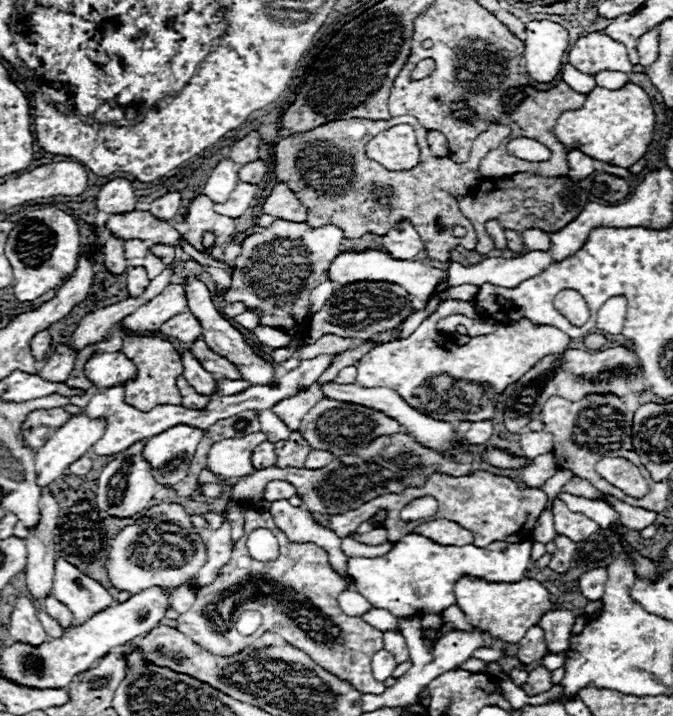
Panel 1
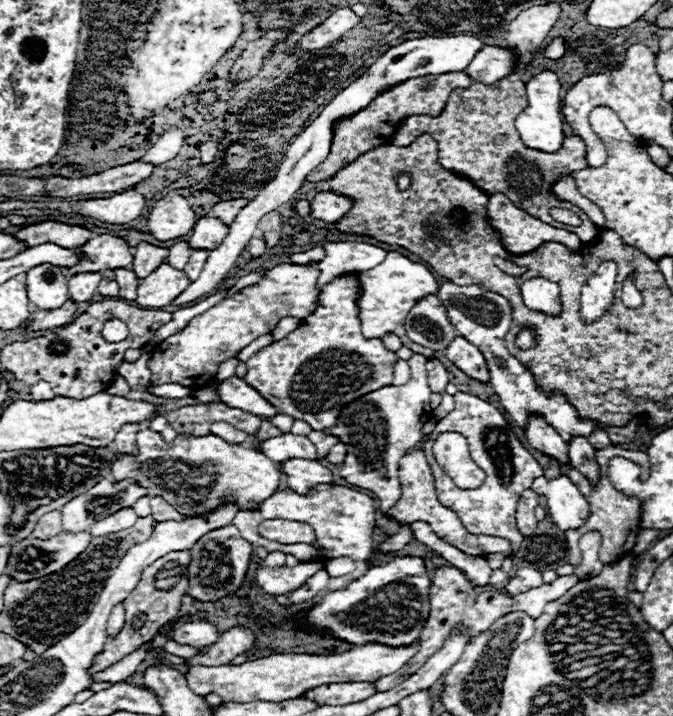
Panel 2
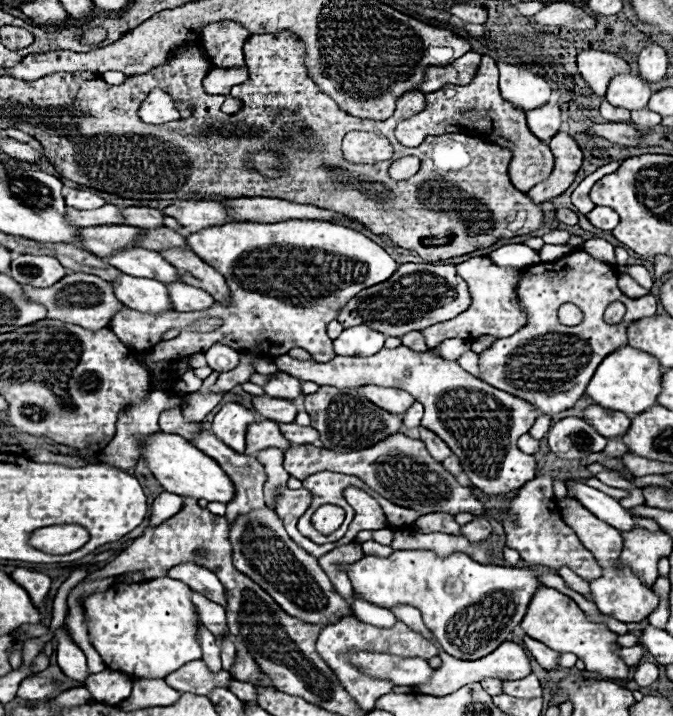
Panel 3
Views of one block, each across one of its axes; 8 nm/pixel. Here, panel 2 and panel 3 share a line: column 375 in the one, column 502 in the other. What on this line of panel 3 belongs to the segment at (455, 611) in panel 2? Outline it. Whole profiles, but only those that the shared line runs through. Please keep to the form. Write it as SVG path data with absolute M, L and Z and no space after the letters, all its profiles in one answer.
M534 674L522 678L522 680L514 680L514 682L504 682L502 684L504 692L516 698L542 698L542 686L538 682L538 678Z

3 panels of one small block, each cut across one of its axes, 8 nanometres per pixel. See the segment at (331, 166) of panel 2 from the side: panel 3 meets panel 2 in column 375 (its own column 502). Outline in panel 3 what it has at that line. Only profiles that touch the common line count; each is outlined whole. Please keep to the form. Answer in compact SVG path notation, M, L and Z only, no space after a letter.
M482 56L482 64L478 72L467 86L446 84L439 92L428 92L426 109L400 123L395 137L403 146L416 148L428 134L438 136L448 132L460 132L460 134L468 132L468 136L508 148L512 152L510 178L512 178L512 184L522 192L528 192L532 186L546 180L552 172L554 158L548 144L534 140L532 132L526 126L526 114L518 108L512 108L500 96L498 66L490 56Z

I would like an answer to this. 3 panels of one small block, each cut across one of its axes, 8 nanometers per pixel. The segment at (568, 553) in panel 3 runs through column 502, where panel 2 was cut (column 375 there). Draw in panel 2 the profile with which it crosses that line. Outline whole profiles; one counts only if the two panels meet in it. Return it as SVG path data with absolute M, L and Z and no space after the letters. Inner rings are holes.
M328 484L328 486L318 486L312 488L308 496L300 496L294 490L286 488L282 492L276 492L262 504L260 510L242 510L234 516L232 520L234 526L238 526L240 534L244 540L248 540L252 546L262 546L268 552L284 552L292 554L300 562L310 562L310 560L332 560L340 556L348 556L352 560L366 560L372 550L374 550L374 528L376 528L376 502L356 490L338 486L338 484ZM268 518L284 518L284 520L298 520L298 522L308 522L318 540L314 546L284 546L278 542L268 542L266 538L258 536L258 524Z

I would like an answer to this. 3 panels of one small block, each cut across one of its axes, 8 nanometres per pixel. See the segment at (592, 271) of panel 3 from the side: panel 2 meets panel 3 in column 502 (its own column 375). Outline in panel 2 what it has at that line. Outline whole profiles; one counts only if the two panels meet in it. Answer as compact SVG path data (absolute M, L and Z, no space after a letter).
M356 272L334 278L320 290L318 308L302 318L296 330L246 360L244 380L282 414L308 422L312 430L332 428L350 402L392 384L394 364L400 358L380 338L364 338L358 316L360 294L362 284Z

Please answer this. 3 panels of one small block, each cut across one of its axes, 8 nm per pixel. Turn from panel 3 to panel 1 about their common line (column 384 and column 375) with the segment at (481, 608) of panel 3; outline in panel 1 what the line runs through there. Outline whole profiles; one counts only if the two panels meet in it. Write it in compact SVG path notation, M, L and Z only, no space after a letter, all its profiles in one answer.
M408 534L394 548L378 558L348 558L348 572L354 576L358 592L374 606L388 610L390 614L414 616L414 614L442 614L456 604L454 586L460 576L480 578L486 582L518 582L524 578L530 566L532 542L494 542L486 548L474 544L444 546L432 542L420 534Z

